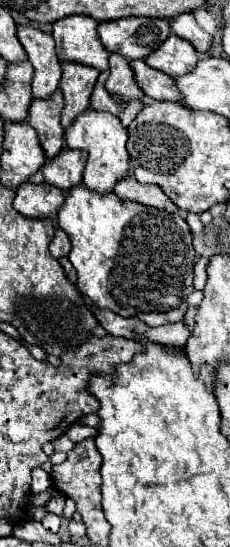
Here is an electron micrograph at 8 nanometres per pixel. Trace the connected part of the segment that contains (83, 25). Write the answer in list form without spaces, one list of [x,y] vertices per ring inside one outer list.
[[[66,16],[54,22],[54,38],[60,38],[66,62],[78,62],[98,70],[108,70],[108,50],[98,40],[96,20],[90,16]]]

